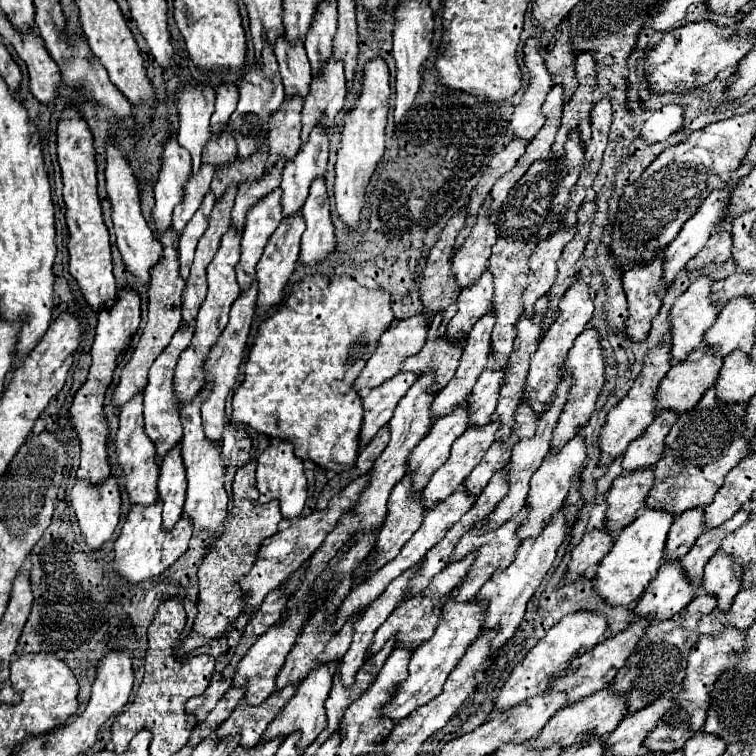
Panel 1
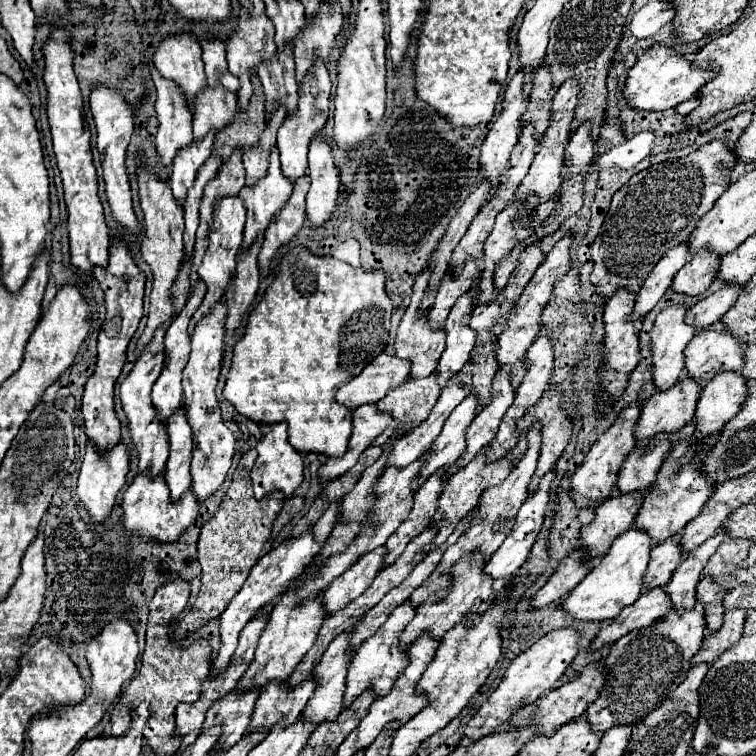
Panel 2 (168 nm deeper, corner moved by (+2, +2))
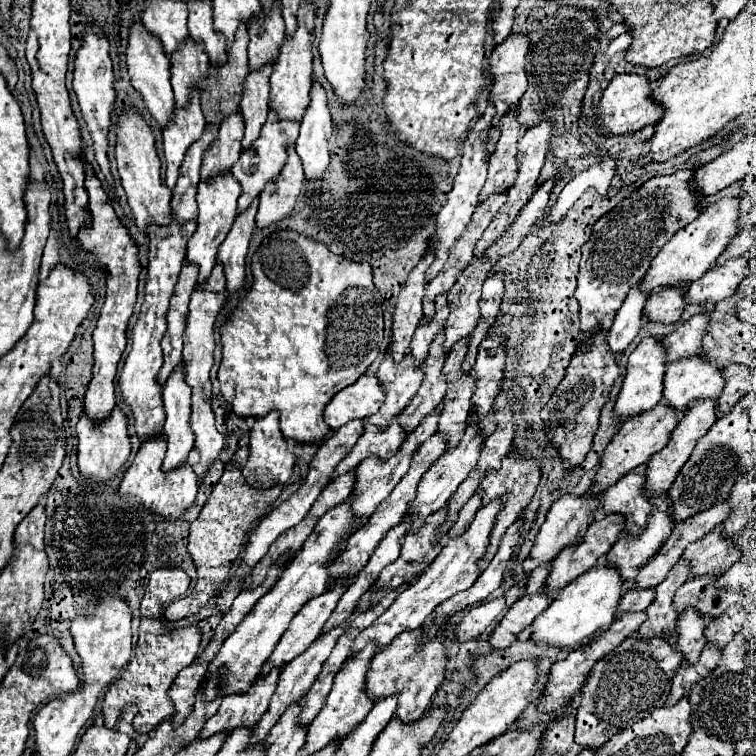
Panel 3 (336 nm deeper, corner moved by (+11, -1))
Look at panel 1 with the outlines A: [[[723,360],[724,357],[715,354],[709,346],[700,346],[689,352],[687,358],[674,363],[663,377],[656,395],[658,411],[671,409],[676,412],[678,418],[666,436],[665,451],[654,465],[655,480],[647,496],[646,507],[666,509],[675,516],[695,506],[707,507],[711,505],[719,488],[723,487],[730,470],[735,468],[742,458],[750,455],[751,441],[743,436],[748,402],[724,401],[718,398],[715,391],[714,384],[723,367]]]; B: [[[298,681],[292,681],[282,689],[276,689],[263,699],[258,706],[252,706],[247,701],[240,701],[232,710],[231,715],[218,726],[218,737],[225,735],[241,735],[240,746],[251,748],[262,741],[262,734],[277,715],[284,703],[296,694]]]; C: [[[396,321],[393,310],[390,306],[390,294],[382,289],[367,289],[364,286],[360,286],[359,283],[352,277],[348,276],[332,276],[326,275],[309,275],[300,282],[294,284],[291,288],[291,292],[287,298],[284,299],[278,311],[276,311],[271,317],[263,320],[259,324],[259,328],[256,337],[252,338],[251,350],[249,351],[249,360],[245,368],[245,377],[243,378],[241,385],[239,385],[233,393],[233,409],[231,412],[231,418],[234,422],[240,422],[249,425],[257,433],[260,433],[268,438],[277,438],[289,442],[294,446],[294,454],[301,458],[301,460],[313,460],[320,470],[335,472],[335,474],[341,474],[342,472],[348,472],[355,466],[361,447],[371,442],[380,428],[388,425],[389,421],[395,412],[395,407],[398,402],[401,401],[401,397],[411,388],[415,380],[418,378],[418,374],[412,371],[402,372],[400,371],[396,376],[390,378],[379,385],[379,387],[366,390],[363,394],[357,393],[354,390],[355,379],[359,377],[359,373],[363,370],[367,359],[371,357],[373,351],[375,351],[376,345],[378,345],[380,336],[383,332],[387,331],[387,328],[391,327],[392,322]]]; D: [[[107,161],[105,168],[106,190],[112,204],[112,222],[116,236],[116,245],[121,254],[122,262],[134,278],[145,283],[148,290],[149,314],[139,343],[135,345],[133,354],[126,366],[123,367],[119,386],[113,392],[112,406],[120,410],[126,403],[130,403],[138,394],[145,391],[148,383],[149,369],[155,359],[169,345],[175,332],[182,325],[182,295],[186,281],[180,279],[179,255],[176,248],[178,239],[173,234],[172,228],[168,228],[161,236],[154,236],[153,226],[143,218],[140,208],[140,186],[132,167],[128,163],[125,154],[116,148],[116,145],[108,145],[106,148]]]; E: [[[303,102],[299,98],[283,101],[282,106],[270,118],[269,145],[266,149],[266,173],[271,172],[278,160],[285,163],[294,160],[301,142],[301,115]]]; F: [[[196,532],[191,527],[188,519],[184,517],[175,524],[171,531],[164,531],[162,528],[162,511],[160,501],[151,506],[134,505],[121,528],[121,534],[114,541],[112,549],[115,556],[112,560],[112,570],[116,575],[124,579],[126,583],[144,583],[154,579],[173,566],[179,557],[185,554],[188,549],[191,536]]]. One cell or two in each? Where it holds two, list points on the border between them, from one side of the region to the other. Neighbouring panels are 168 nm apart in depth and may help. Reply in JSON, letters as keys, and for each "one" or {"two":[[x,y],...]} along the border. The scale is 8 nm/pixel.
{"A":{"two":[[713,386],[711,385],[702,394],[694,406],[678,415]]},"B":"one","C":{"two":[[363,394],[361,397],[363,415],[359,439],[359,443],[362,446]]},"D":{"two":[[158,237],[162,246],[162,257],[150,270],[149,286]]},"E":"one","F":"one"}

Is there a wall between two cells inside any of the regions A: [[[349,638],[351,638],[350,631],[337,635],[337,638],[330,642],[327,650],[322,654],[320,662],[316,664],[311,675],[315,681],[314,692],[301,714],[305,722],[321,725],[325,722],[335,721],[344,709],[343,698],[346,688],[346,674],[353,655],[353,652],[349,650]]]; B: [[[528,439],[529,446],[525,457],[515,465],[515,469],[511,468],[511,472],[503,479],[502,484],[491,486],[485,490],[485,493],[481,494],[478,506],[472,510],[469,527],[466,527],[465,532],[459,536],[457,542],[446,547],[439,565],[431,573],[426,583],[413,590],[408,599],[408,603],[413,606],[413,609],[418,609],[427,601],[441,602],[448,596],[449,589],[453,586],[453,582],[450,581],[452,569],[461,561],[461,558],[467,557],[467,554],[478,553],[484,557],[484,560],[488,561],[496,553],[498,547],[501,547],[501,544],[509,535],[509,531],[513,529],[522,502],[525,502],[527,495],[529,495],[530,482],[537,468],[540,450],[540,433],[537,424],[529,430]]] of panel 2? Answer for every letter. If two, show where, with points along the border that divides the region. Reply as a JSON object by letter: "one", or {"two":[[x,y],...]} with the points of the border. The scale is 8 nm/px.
{"A":"one","B":"one"}

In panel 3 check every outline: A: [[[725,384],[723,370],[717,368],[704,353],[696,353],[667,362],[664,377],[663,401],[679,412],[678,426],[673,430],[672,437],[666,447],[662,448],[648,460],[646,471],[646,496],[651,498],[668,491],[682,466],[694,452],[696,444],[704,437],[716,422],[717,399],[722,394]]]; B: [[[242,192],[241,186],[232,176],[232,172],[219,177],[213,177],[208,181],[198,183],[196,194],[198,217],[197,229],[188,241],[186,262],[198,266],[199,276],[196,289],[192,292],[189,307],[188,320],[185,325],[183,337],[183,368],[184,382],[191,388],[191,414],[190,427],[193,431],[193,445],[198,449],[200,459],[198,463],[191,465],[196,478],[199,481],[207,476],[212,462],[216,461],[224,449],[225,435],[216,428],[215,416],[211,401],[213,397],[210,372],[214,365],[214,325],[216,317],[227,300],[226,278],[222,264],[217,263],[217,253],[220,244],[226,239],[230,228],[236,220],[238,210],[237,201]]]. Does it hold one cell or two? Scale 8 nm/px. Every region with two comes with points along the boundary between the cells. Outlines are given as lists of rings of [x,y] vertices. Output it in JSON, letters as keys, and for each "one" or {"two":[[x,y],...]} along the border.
{"A":{"two":[[716,399],[708,397],[696,400],[680,415]]},"B":{"two":[[217,264],[213,267],[207,279],[197,286]]}}

